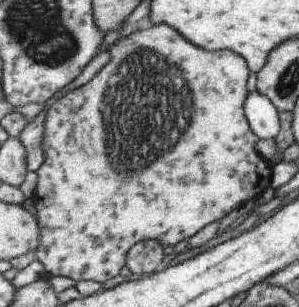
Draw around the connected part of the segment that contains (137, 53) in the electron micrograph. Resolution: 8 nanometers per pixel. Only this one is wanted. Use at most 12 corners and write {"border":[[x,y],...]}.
{"border":[[165,24],[47,108],[46,277],[259,202],[249,69]]}

